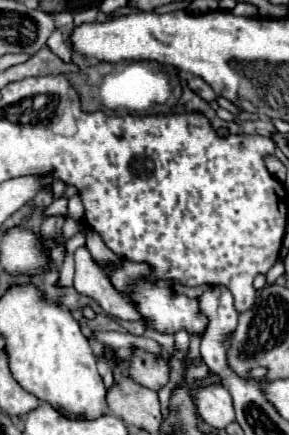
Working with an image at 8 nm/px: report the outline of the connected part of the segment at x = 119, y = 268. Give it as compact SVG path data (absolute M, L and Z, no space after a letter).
M120 258L118 262L108 262L104 268L104 274L110 278L112 286L118 292L126 294L134 302L136 310L142 314L146 328L156 330L160 334L176 334L180 330L194 334L194 336L206 334L208 316L200 310L198 300L190 298L186 294L176 294L172 280L162 280L162 278L154 280L152 266L148 266L146 262L134 262L128 258Z

